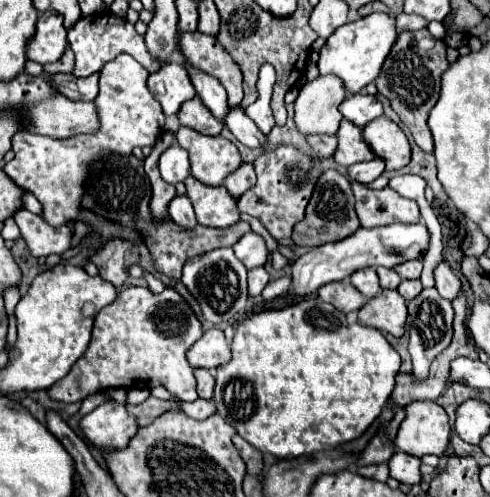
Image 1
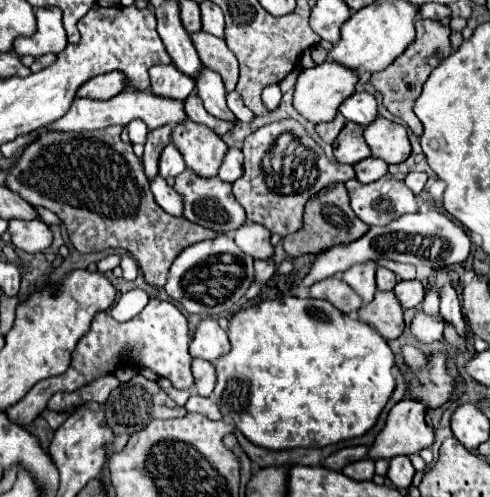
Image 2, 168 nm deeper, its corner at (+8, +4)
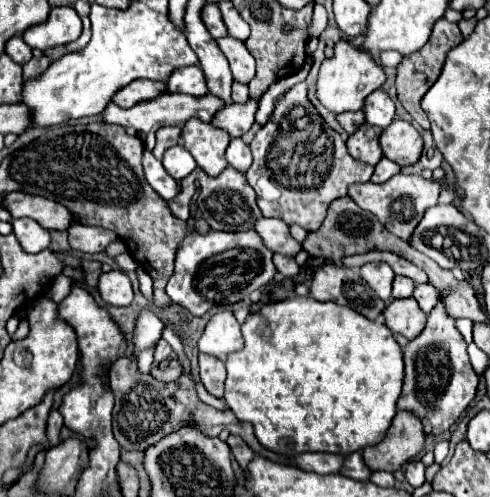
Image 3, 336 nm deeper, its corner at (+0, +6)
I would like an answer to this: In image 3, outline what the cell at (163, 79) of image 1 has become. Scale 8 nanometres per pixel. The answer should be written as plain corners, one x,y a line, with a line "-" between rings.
186,66
178,68
170,80
168,80
168,90
170,92
184,92
190,96
206,96
206,78
198,66

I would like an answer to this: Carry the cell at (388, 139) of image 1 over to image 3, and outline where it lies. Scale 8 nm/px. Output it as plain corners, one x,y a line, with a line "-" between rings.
396,118
380,136
382,152
388,160
394,160
400,166
416,164
424,150
424,140
420,132
400,118

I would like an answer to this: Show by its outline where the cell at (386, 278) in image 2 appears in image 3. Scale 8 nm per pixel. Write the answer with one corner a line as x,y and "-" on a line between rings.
396,276
394,284
392,284
392,296
394,298
410,298
414,290
414,282
404,278
404,276

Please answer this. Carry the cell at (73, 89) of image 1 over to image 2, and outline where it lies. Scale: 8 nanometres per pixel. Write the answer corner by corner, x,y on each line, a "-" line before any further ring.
120,72
98,74
98,76
90,78
90,80
86,80
78,88
78,96
96,98
96,100
108,100
108,98
122,92
122,84
124,84
124,74
120,74

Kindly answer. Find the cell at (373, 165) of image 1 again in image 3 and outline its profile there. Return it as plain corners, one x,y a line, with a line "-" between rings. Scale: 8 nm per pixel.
382,158
376,168
374,168
374,176
372,176
372,182
386,182
390,180
394,174
400,172
400,166
388,158

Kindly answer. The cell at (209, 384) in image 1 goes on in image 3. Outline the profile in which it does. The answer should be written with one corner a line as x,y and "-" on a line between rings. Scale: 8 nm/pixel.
200,354
200,378
204,382
204,388
220,398
224,394
224,382
226,382
226,370
224,362
210,354

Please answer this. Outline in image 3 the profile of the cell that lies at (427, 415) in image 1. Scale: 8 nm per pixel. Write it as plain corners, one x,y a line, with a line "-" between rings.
398,412
388,428
386,438
372,448
364,448
362,458
372,472
396,472
402,468
402,464
422,452
424,442
426,436
420,428
420,420
416,420
416,416
410,412

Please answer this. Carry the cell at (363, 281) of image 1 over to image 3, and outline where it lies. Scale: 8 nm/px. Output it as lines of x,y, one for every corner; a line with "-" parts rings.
372,262
360,268
360,276
372,286
372,290
384,300
390,302
390,288
392,288
392,280
394,280
394,272
388,264
384,262

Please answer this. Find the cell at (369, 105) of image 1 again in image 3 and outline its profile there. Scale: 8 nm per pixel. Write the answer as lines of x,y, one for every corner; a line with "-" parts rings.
376,90
376,92
372,92
372,96
368,96
368,100
364,104
364,114
366,114
368,124
386,128
394,120
396,106
384,90

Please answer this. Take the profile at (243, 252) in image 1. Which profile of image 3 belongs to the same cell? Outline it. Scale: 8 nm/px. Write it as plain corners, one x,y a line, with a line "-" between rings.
260,218
254,230
262,236
264,244
272,248
272,252
296,256
302,250
302,244
290,236
290,226
282,218

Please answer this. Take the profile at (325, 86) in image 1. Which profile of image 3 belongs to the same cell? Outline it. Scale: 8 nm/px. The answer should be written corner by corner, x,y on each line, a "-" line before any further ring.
340,40
334,46
334,56
326,58
318,74
318,100
334,114
348,110
362,110
364,100
386,82
384,68
362,48
352,46
348,40

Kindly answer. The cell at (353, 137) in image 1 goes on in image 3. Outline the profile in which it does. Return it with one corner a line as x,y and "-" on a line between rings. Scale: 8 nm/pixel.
362,124
354,134
348,138
348,152
356,160
362,160
370,166
376,166
378,160
382,158
382,148
378,144
378,138
382,134
382,128
372,126
372,124

